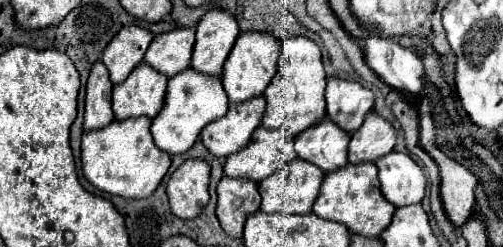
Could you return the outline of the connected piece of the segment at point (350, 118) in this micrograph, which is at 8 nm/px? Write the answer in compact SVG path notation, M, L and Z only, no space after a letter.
M339 78L327 80L325 100L327 118L351 134L361 128L365 114L373 108L373 92L369 88Z

